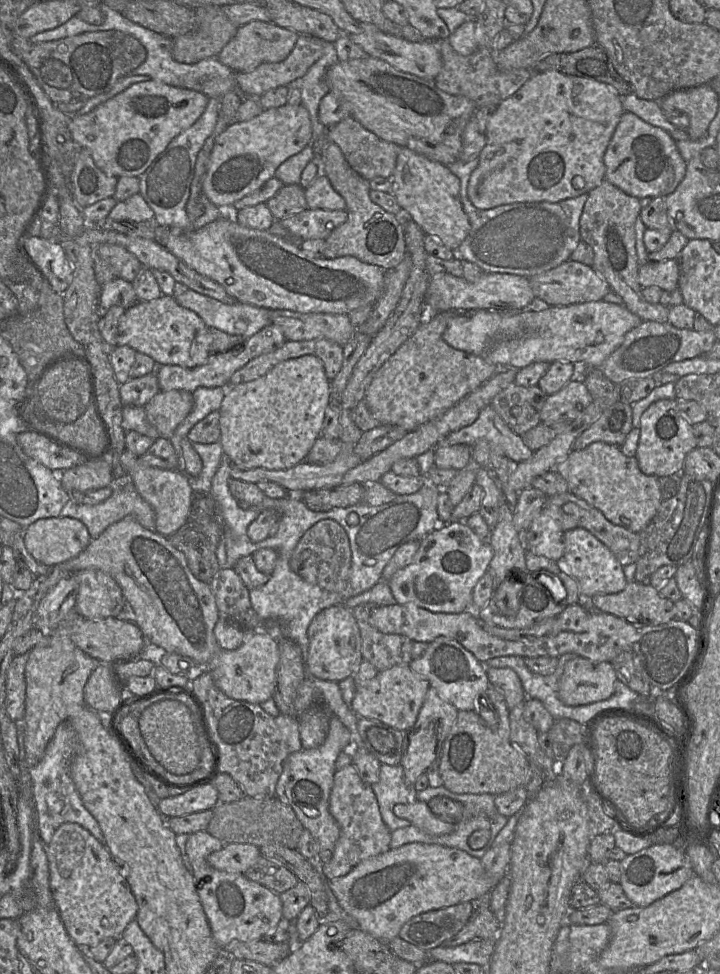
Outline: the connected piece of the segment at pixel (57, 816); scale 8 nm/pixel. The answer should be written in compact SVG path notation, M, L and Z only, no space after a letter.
M65 720L57 726L41 760L29 771L33 786L38 834L45 845L50 843L55 830L61 824L67 822L81 825L97 840L104 843L100 825L83 805L70 775L70 765L77 752L77 733L70 723Z

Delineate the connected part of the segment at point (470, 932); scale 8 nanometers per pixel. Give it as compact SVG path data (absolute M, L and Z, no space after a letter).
M489 895L486 900L477 901L472 916L465 926L451 939L440 946L455 947L472 940L496 940L501 923L489 906Z

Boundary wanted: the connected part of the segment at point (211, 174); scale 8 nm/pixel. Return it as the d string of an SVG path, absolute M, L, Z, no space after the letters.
M285 104L277 108L264 109L262 113L248 121L235 121L215 139L202 192L216 206L229 209L236 201L256 191L266 181L274 177L277 168L286 159L302 151L312 141L313 134L309 112L302 104Z

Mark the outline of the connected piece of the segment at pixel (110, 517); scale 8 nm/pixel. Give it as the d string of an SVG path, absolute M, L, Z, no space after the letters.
M129 478L116 481L109 487L112 488L112 494L106 501L97 505L86 505L77 504L69 499L60 516L79 520L85 525L93 540L110 525L126 517L132 517L148 530L155 530L155 514Z

